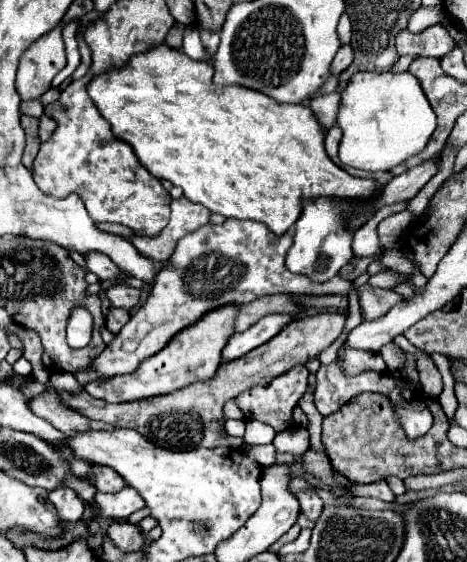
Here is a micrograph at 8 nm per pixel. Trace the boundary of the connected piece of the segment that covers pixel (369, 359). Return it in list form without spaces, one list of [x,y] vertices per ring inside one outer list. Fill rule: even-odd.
[[[349,350],[347,354],[341,356],[345,362],[345,372],[347,374],[357,374],[361,370],[379,370],[385,372],[387,366],[383,362],[383,358],[379,356],[379,352],[359,352],[359,350]]]

